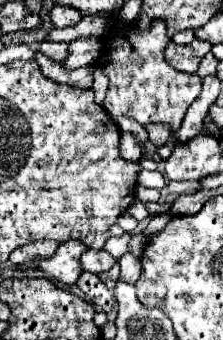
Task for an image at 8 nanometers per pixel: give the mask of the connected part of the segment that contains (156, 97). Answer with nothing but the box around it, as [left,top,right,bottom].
[98,21,200,135]

